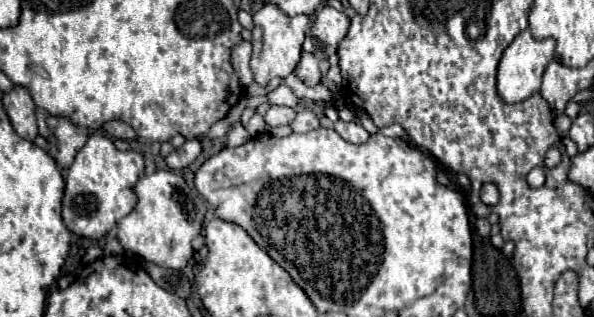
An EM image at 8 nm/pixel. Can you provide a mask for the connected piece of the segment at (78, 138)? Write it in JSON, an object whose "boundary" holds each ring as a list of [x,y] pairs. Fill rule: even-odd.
{"boundary":[[[49,116],[47,124],[57,140],[57,146],[51,150],[51,156],[59,168],[67,170],[71,166],[75,154],[83,146],[83,142],[87,140],[87,136],[81,134],[75,124],[71,124],[67,118],[61,118],[61,116]]]}

